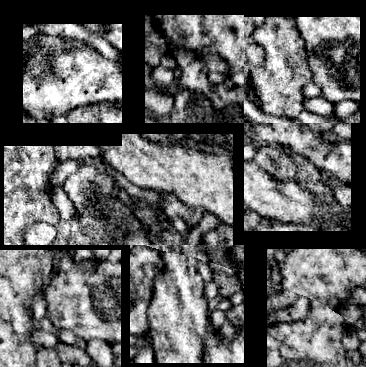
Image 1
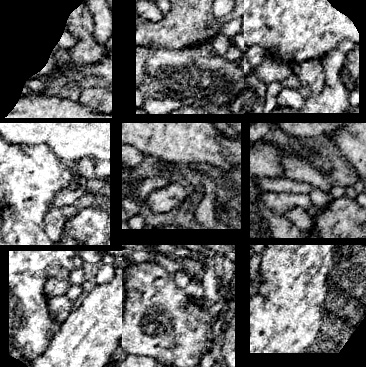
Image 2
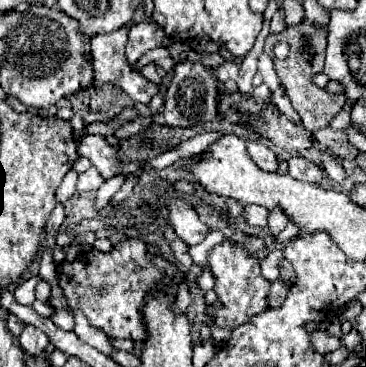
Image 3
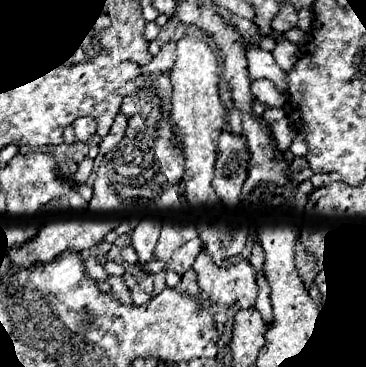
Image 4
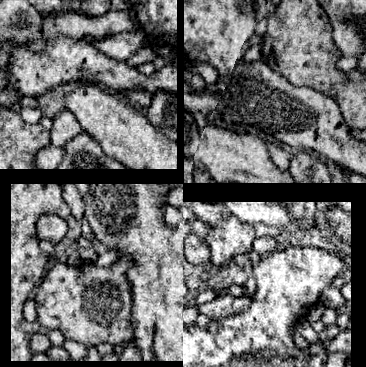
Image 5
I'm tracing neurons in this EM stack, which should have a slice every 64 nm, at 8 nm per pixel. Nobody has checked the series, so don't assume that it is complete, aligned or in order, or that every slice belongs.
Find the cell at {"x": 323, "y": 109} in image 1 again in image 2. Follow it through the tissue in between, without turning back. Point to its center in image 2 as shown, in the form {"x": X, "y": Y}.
{"x": 146, "y": 10}

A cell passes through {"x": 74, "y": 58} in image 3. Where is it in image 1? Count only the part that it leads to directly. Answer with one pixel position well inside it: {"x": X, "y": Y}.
{"x": 60, "y": 74}

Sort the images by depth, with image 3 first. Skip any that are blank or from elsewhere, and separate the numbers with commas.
3, 2, 1, 5, 4

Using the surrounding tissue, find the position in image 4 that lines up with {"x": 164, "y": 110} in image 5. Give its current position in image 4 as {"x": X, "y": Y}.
{"x": 235, "y": 148}

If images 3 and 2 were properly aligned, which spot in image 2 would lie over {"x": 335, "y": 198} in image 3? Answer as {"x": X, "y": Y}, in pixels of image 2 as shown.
{"x": 61, "y": 100}

